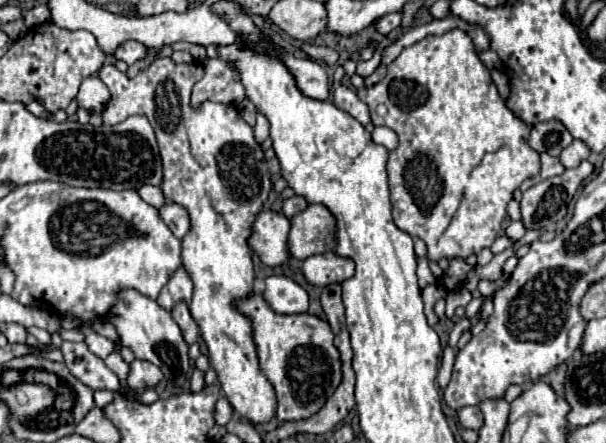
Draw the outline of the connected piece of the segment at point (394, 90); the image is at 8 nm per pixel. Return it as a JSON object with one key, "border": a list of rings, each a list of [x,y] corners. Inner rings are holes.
{"border":[[[460,29],[444,35],[428,35],[416,45],[402,49],[394,65],[388,65],[388,75],[372,87],[358,89],[358,97],[370,107],[372,123],[390,127],[400,139],[388,157],[394,223],[412,237],[420,237],[428,245],[428,259],[434,261],[442,257],[466,259],[490,247],[502,231],[512,193],[524,179],[538,177],[540,155],[528,145],[530,127],[506,107],[472,39]],[[378,105],[386,107],[386,115],[376,113]]]}

